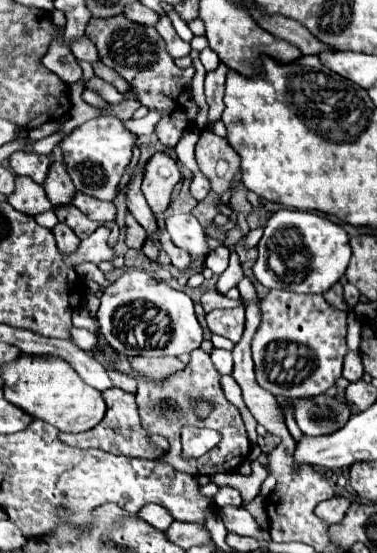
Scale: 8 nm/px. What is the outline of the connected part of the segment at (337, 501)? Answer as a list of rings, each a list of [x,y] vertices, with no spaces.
[[[333,497],[333,499],[327,499],[327,501],[321,501],[317,507],[315,507],[315,513],[317,517],[321,517],[325,523],[337,523],[343,519],[345,511],[349,509],[349,501],[343,499],[343,497]]]

